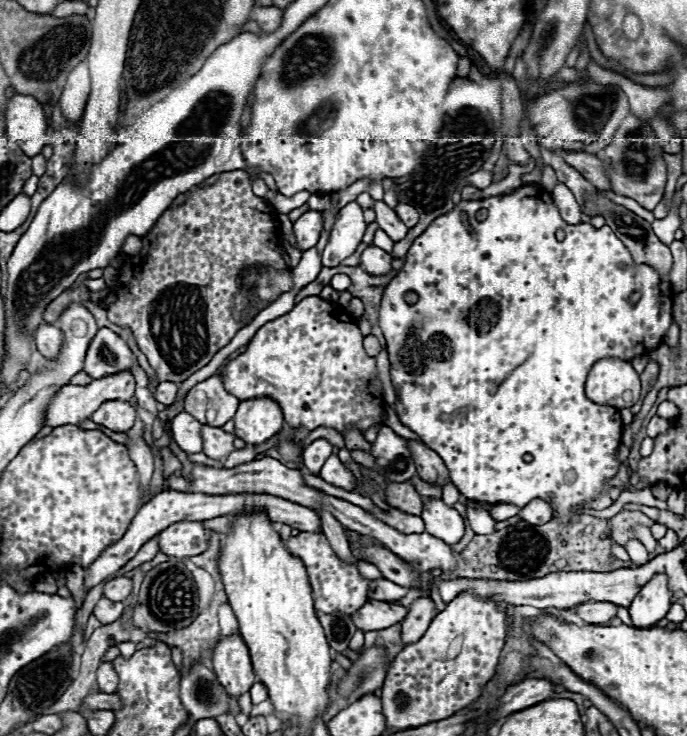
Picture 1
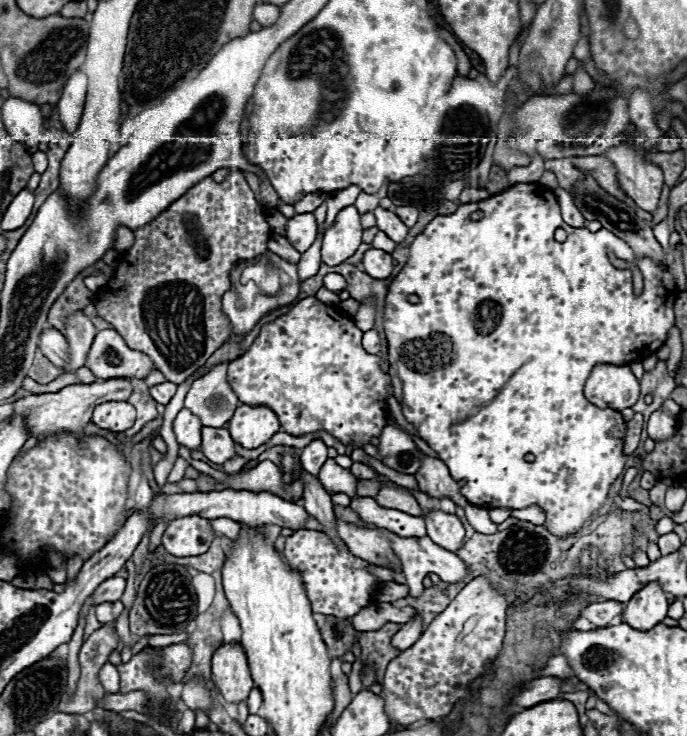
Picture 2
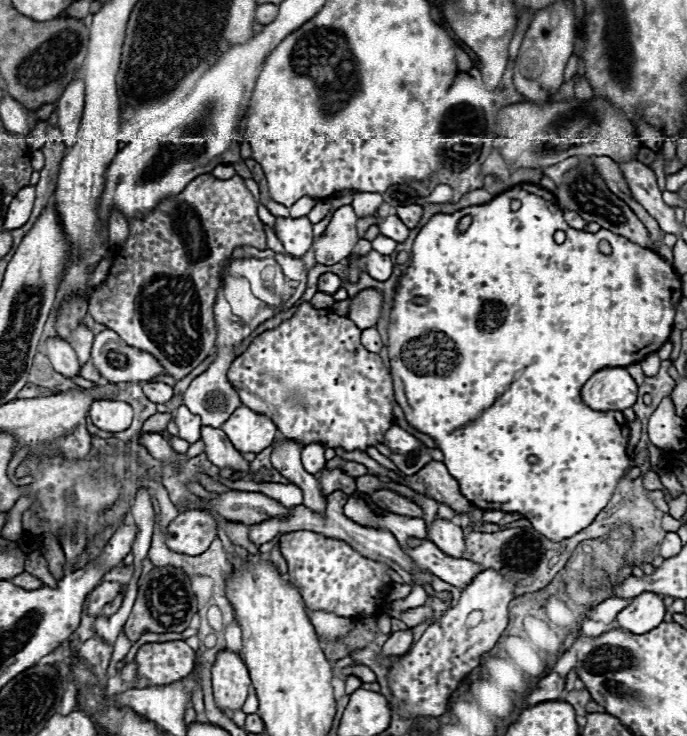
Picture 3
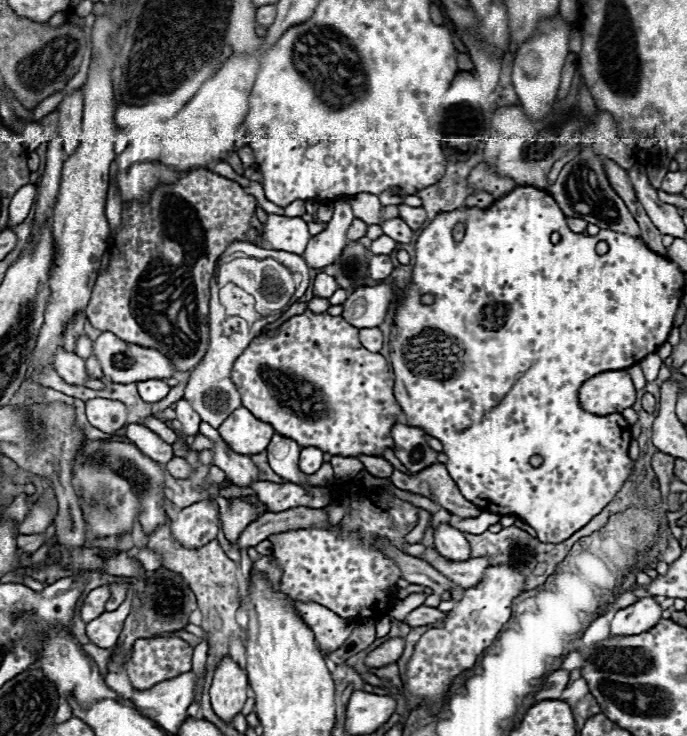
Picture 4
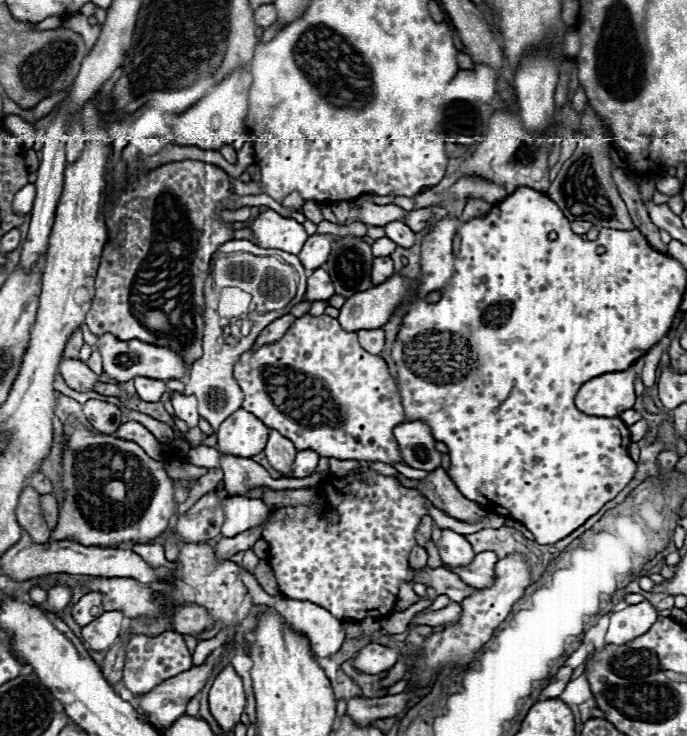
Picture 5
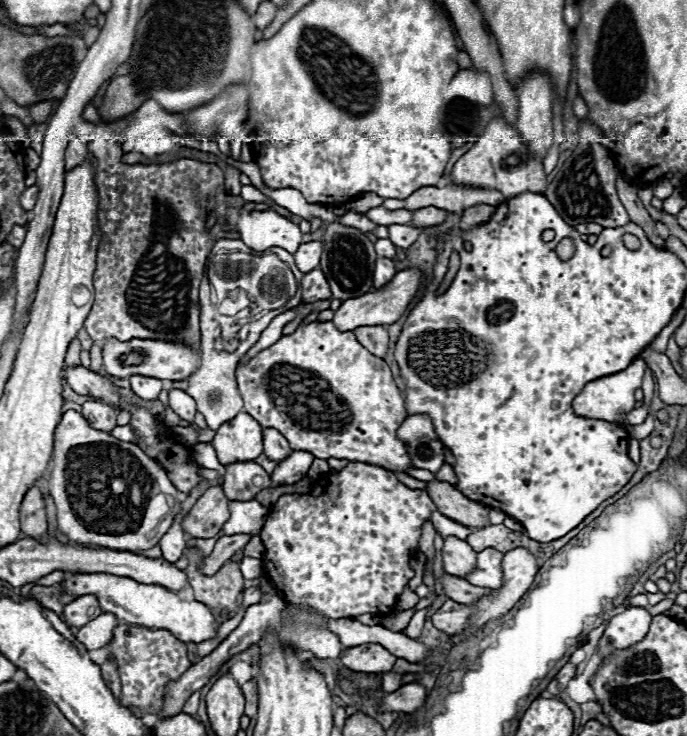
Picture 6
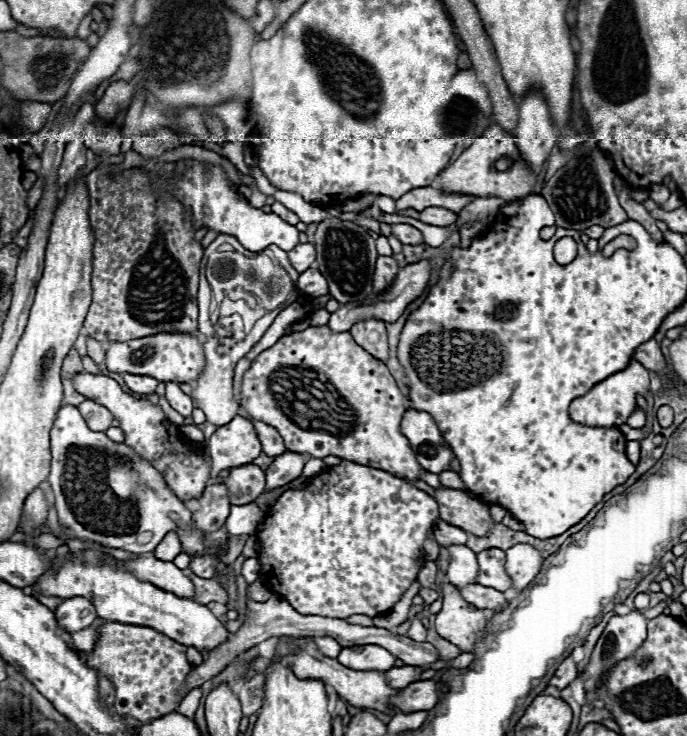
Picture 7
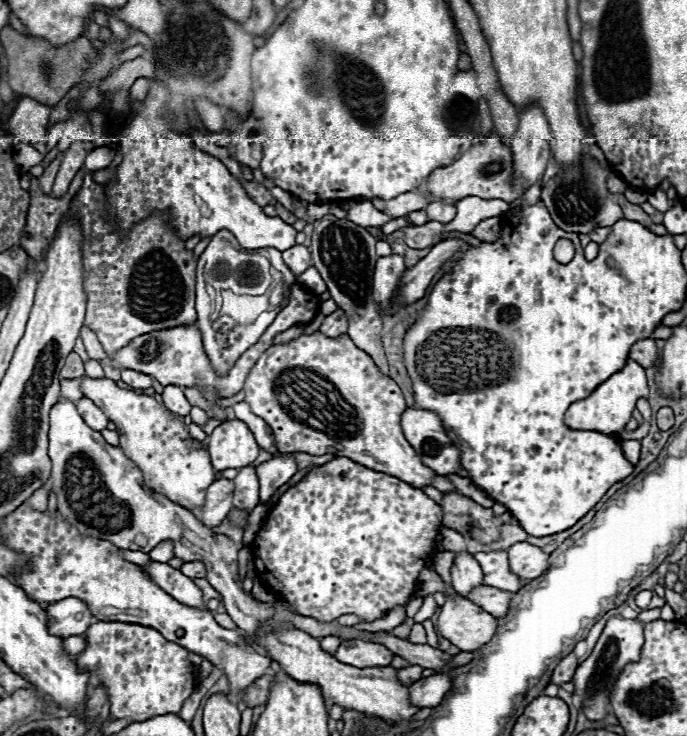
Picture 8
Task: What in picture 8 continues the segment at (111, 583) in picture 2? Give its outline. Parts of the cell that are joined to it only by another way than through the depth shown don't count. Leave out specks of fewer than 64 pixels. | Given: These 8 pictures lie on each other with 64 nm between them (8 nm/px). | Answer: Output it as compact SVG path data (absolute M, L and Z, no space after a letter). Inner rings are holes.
M64 598L46 608L48 612L48 630L56 636L68 638L74 634L84 634L92 624L90 608L76 598Z

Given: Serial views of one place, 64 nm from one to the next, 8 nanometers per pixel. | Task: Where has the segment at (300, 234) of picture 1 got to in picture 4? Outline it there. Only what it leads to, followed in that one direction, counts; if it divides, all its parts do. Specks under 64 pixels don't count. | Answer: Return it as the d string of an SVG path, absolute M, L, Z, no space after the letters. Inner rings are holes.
M270 214L262 224L262 236L272 244L274 250L284 250L290 254L304 254L308 240L312 234L308 232L308 224L302 218L286 218Z

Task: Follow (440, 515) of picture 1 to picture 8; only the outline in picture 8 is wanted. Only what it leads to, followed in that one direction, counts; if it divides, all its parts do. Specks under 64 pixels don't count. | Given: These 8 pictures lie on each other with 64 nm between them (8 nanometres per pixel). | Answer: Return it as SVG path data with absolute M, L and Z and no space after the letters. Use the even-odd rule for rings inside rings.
M454 552L454 564L450 570L452 586L458 594L466 596L474 586L482 586L482 570L470 552Z

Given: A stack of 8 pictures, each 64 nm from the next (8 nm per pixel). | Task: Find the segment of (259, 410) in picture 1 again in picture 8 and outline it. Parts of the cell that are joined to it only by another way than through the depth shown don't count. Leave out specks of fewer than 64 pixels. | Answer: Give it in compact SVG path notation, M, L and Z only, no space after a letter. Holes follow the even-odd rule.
M242 420L222 422L208 436L208 452L216 472L226 468L244 468L250 466L260 452L250 428Z

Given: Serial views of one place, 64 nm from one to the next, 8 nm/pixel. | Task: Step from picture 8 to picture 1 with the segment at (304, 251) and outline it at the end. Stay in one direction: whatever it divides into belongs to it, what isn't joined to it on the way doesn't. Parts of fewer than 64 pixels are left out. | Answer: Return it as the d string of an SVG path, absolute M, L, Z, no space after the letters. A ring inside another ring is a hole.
M356 200L340 208L336 222L334 222L334 230L326 244L326 250L322 252L322 266L334 268L344 258L348 258L362 242L366 226L368 224L364 222L362 206Z

